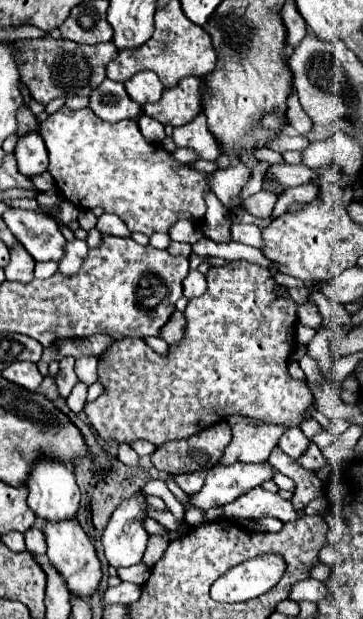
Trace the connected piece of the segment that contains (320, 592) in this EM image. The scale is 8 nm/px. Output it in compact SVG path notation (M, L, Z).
M304 579L296 585L292 585L292 593L290 599L294 601L310 601L310 603L318 603L328 595L328 587L326 583L318 581L318 579Z

